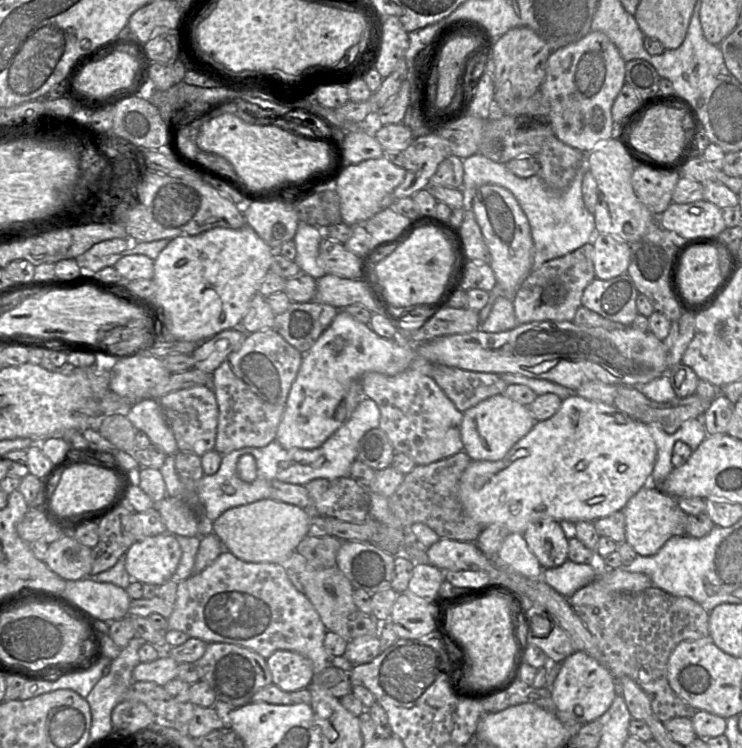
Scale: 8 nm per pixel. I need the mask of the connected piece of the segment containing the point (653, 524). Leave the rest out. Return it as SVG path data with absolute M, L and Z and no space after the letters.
M648 483L635 493L622 509L625 516L626 542L629 543L637 554L651 556L673 536L677 525L677 499L668 495L653 484Z

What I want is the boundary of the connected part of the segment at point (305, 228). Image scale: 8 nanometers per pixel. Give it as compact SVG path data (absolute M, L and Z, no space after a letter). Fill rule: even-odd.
M300 221L293 239L296 245L294 262L302 272L314 279L326 275L317 262L319 246L323 238L323 230Z

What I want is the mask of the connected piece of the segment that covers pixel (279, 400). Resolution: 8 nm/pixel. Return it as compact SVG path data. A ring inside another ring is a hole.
M272 328L246 335L241 347L231 352L211 374L219 409L214 450L224 455L245 447L264 447L275 441L303 356Z

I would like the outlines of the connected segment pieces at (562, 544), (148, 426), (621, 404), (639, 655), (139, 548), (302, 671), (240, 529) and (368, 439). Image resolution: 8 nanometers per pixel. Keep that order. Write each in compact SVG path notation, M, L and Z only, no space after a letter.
M551 517L537 519L522 535L543 569L558 567L568 559L568 539L557 520Z
M143 399L133 404L125 415L135 428L144 431L152 444L162 448L167 455L178 451L174 434L157 399Z
M618 386L613 400L613 405L630 417L645 424L658 422L668 434L675 433L685 420L702 415L710 403L695 393L668 403L659 403L632 386Z
M597 580L578 589L569 602L583 624L597 639L598 646L607 660L607 668L619 680L628 676L634 680L649 696L651 709L661 722L675 717L692 718L697 710L681 699L671 688L668 676L668 659L674 648L686 640L709 639L709 613L689 597L674 596L657 587L640 592L622 592L605 588Z
M157 534L137 540L130 546L125 568L132 581L160 586L173 577L181 555L175 535Z
M277 650L266 662L272 674L272 684L286 692L306 689L312 681L311 661L297 652Z
M261 499L226 510L213 521L212 529L220 538L224 549L237 558L246 562L270 562L284 565L291 554L296 551L301 540L308 535L310 518L311 511L309 510L273 499Z
M374 428L365 433L358 444L357 460L376 470L392 464L395 450L386 433Z

